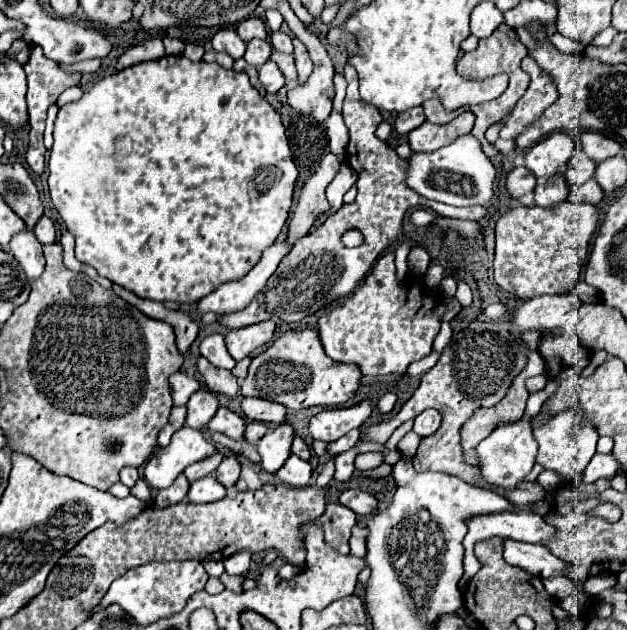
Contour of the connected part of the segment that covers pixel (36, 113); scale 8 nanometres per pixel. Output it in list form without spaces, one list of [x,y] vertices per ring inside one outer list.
[[[32,47],[32,55],[30,61],[24,65],[26,71],[26,79],[28,79],[28,93],[26,93],[26,101],[28,101],[29,115],[29,144],[25,154],[26,163],[34,173],[44,173],[44,143],[42,143],[42,133],[44,133],[44,123],[46,123],[46,111],[48,107],[58,99],[58,95],[74,85],[80,85],[80,73],[64,73],[56,61],[46,59],[46,55],[40,51],[40,47]]]

